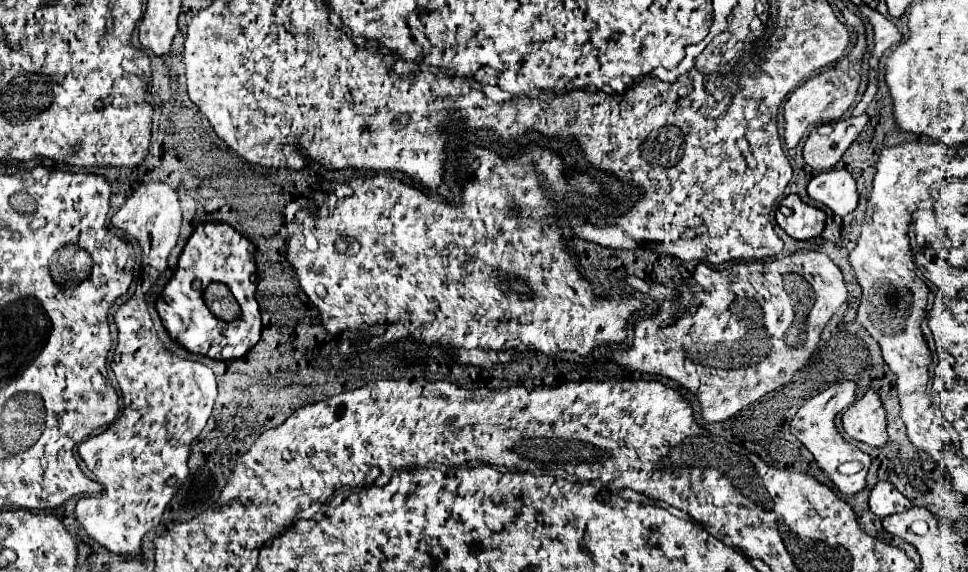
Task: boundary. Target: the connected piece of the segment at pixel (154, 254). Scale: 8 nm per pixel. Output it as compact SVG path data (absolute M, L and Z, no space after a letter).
M148 182L124 202L124 206L112 216L112 224L138 238L142 248L142 268L166 268L168 254L176 246L182 224L178 192L166 182Z

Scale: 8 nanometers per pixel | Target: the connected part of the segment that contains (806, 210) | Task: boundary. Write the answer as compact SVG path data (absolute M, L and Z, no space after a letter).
M790 194L786 196L782 202L782 206L792 208L792 216L784 216L780 212L776 212L776 222L778 226L796 240L808 240L808 238L816 238L822 234L824 224L826 224L826 214L810 204L804 204L800 200L798 194Z

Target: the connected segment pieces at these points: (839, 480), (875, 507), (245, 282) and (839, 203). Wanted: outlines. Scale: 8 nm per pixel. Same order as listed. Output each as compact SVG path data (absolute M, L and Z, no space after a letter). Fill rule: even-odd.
M846 380L846 382L836 382L836 384L830 384L826 390L822 390L818 396L810 398L792 418L790 422L790 432L810 450L814 456L814 460L826 474L828 478L834 482L834 486L846 494L846 496L852 496L852 494L858 494L864 486L866 486L866 474L868 474L868 466L870 466L870 456L864 454L862 450L858 450L856 446L848 444L836 430L836 424L834 424L834 418L840 410L848 408L854 400L856 400L856 390L858 386L852 382L852 380ZM853 461L858 461L862 464L862 469L854 471L851 467Z
M878 482L870 492L870 510L878 518L886 518L908 510L912 504L890 482Z
M204 222L198 224L190 236L190 240L186 242L180 258L178 258L178 266L174 276L170 278L170 282L164 286L164 290L160 292L158 300L156 300L156 310L168 330L168 334L182 344L186 350L194 352L194 354L202 354L208 358L216 358L216 360L232 360L232 358L240 358L244 356L258 340L260 340L260 330L262 330L262 320L260 320L260 308L256 302L256 262L254 262L254 252L256 246L242 234L238 234L230 224L224 222ZM212 280L224 280L224 284L228 284L228 288L232 288L232 294L236 298L236 302L240 304L240 316L232 322L224 322L220 318L216 318L204 304L202 300L202 292L204 288L212 282ZM194 282L200 282L200 288L194 288Z
M828 170L816 174L808 184L808 196L826 204L838 216L846 216L858 206L856 182L846 170Z

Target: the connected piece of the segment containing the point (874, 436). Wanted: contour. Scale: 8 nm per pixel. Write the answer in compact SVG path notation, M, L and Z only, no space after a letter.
M868 390L860 400L856 400L842 416L842 426L854 440L866 442L868 446L884 446L888 442L886 434L886 410L880 402L878 392Z

